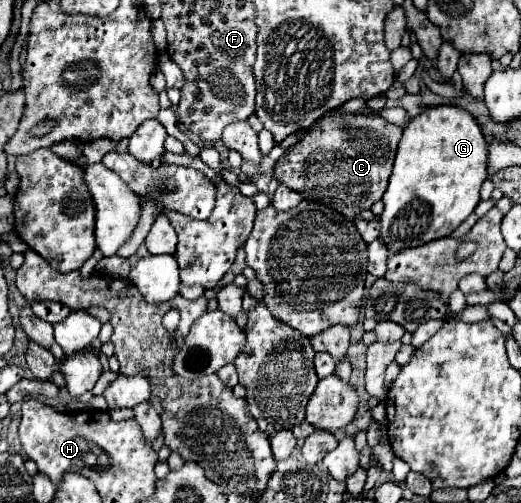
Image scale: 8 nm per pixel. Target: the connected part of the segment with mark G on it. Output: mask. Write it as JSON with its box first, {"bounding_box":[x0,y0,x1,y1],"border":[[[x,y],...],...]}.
{"bounding_box":[380,104,488,254],"border":[[[452,104],[426,106],[418,116],[414,116],[404,128],[404,136],[398,144],[390,184],[382,198],[384,212],[380,216],[380,224],[382,224],[380,240],[388,246],[390,254],[450,236],[472,214],[472,210],[480,202],[480,186],[488,178],[486,158],[488,158],[486,138],[474,116],[464,108]]]}

